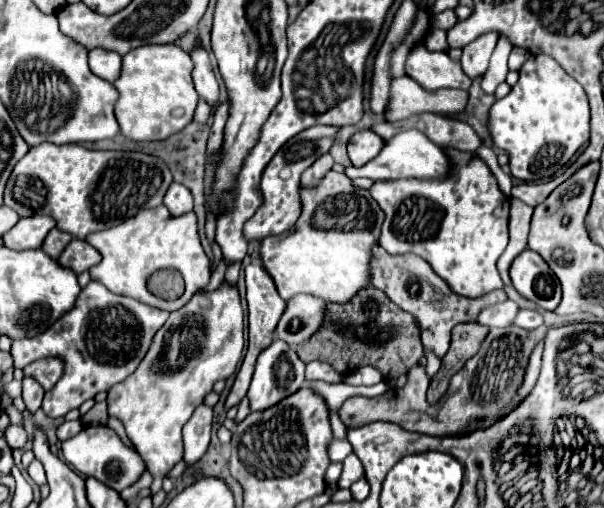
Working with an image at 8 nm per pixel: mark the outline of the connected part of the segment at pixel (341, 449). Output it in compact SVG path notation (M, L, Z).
M333 438L327 446L327 452L329 452L331 462L343 462L351 454L351 444L347 444L347 440Z

